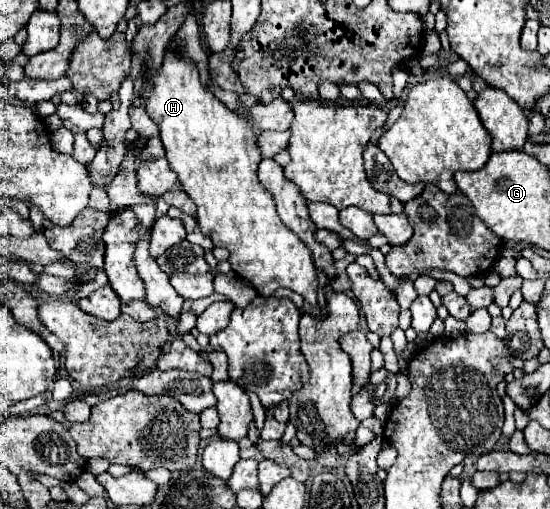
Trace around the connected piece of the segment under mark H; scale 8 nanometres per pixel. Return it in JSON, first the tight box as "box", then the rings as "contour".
{"box":[146,51,318,307],"contour":[[[166,51],[166,63],[160,71],[154,71],[154,75],[150,75],[150,81],[154,89],[148,93],[146,111],[160,127],[160,139],[170,169],[174,169],[182,189],[198,207],[196,219],[200,231],[212,239],[214,247],[226,247],[230,251],[228,261],[232,265],[232,271],[250,281],[258,295],[274,295],[276,289],[284,287],[300,293],[312,307],[318,307],[318,281],[312,255],[306,245],[278,219],[272,195],[260,185],[256,177],[256,169],[262,161],[262,155],[258,151],[256,133],[252,125],[246,121],[246,117],[240,117],[238,113],[230,111],[224,103],[220,103],[200,83],[198,69],[194,69],[192,63],[186,63],[186,59],[174,59],[170,51]]]}

